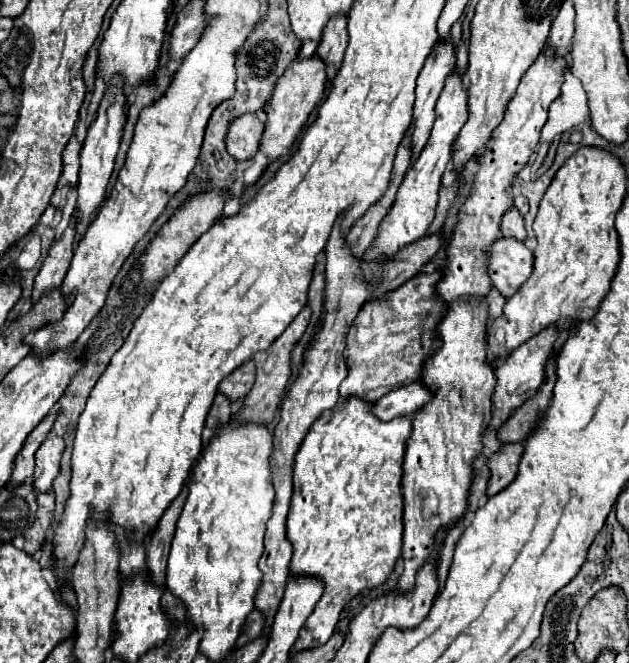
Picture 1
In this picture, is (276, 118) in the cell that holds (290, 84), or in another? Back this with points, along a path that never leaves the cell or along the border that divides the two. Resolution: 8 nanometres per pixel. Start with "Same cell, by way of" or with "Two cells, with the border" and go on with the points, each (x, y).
Same cell, by way of (280, 100)

